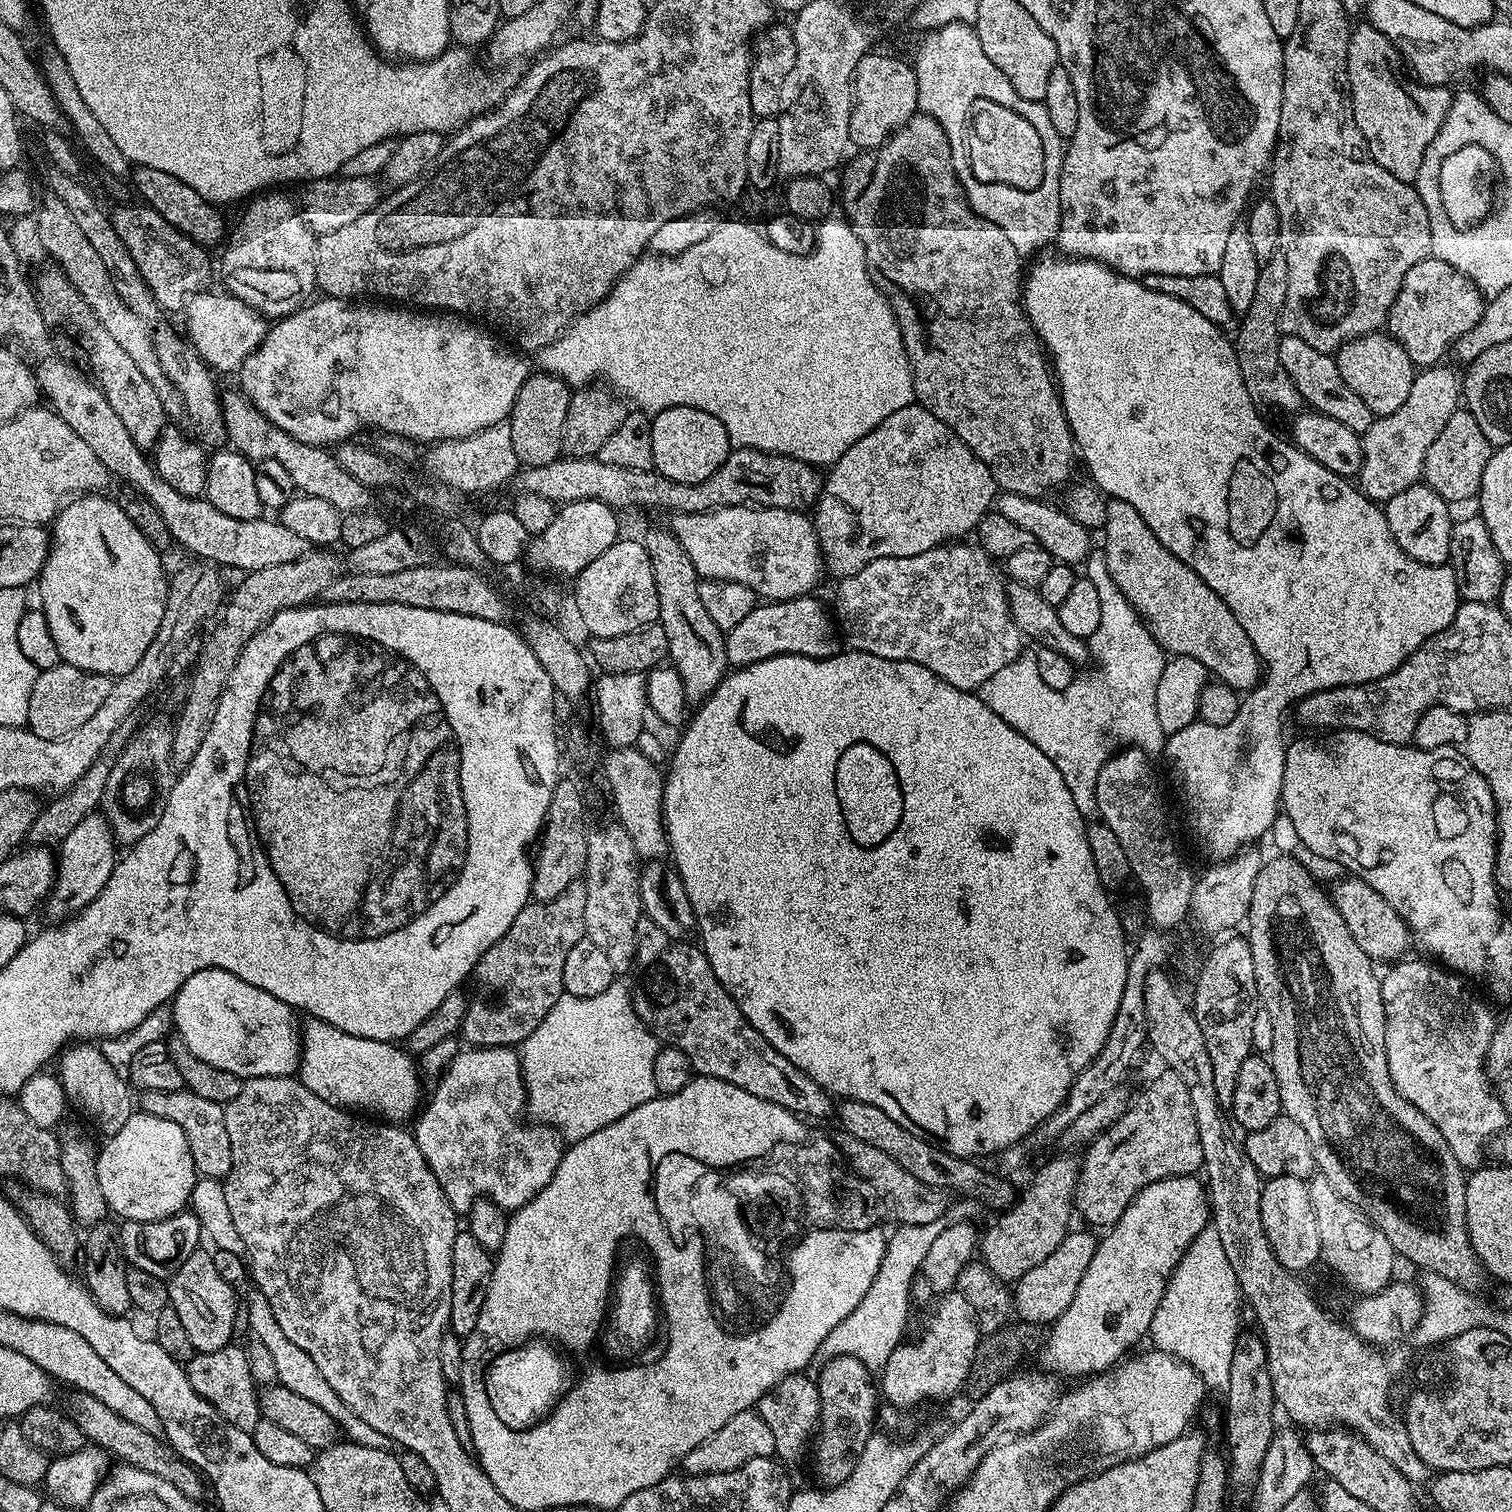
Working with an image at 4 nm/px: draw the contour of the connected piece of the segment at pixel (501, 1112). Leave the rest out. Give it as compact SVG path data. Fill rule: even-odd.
M469 1047L468 1052L460 1052L448 1064L444 1077L436 1084L432 1097L423 1105L415 1121L414 1135L422 1158L430 1166L438 1186L446 1194L450 1206L458 1214L467 1214L475 1200L487 1198L499 1208L515 1210L530 1202L554 1178L565 1145L555 1128L546 1124L527 1122L522 1113L526 1108L524 1075L520 1073L519 1055L511 1047L478 1048Z

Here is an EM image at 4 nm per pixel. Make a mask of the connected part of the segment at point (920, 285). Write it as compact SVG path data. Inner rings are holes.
M917 114L912 116L900 129L879 148L861 151L852 161L847 161L843 169L844 177L838 184L838 200L844 203L843 215L852 225L854 234L858 234L858 242L862 242L862 250L866 250L868 269L872 271L872 280L880 287L880 291L888 297L888 304L896 316L896 321L902 334L904 349L912 367L912 391L915 403L920 404L934 418L938 418L964 445L988 467L997 485L1003 491L1022 494L1023 496L1047 497L1047 492L1055 488L1063 489L1073 479L1072 456L1074 460L1074 441L1072 431L1066 422L1064 408L1060 405L1060 394L1049 361L1040 343L1040 337L1032 331L1032 324L1024 313L1024 290L1022 287L1022 258L1018 250L1014 250L1010 238L994 222L986 222L968 205L964 195L964 187L960 184L957 165L952 162L953 145L948 142L948 135L942 130L933 116Z

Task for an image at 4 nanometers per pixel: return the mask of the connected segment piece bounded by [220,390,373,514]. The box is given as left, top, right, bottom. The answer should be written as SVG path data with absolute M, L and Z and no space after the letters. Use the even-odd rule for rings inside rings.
M243 391L224 392L220 398L222 406L222 418L226 426L228 435L227 443L235 451L241 452L246 459L253 462L269 460L278 462L290 474L290 479L294 482L297 493L313 496L314 498L323 498L325 502L330 502L342 514L346 512L362 512L371 507L373 493L354 474L348 474L335 455L330 454L329 449L324 446L298 442L286 430L274 426L262 410L253 406Z

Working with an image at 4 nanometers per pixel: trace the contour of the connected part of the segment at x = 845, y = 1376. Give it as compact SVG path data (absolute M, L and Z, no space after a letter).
M849 1356L827 1359L817 1377L820 1400L820 1427L810 1444L812 1472L821 1480L821 1485L844 1484L854 1470L862 1454L862 1446L874 1435L878 1424L880 1392L873 1376L862 1362Z

